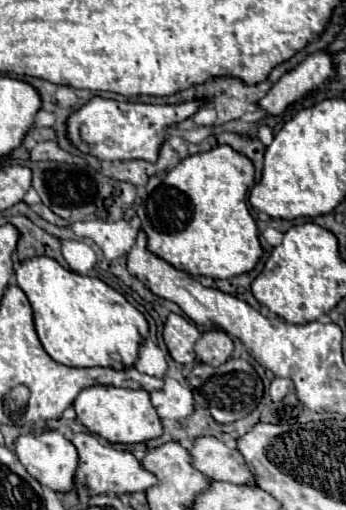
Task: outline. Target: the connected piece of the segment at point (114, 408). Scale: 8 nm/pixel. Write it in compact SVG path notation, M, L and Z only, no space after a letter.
M91 386L85 388L73 404L77 412L77 420L87 426L93 434L117 444L137 444L159 438L163 434L161 420L149 400L149 392L131 390L131 388L115 388L115 386Z

